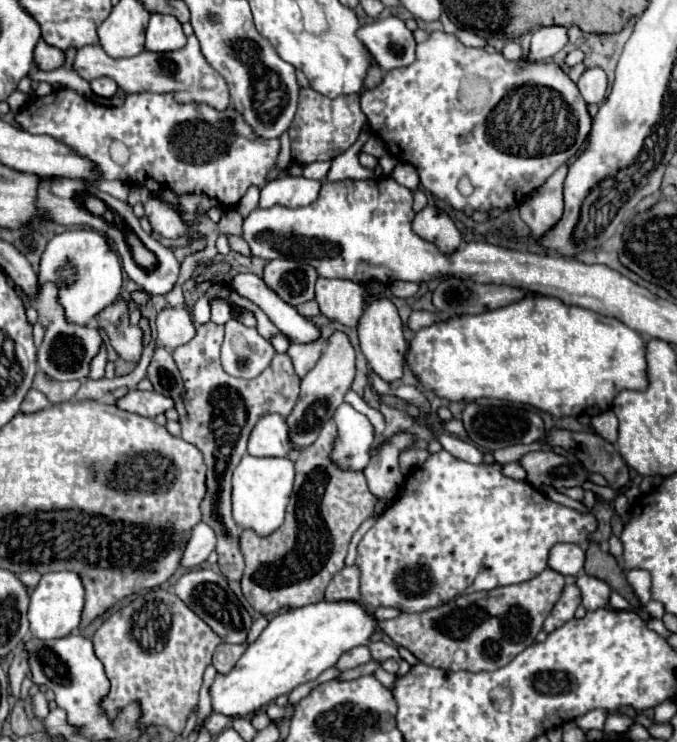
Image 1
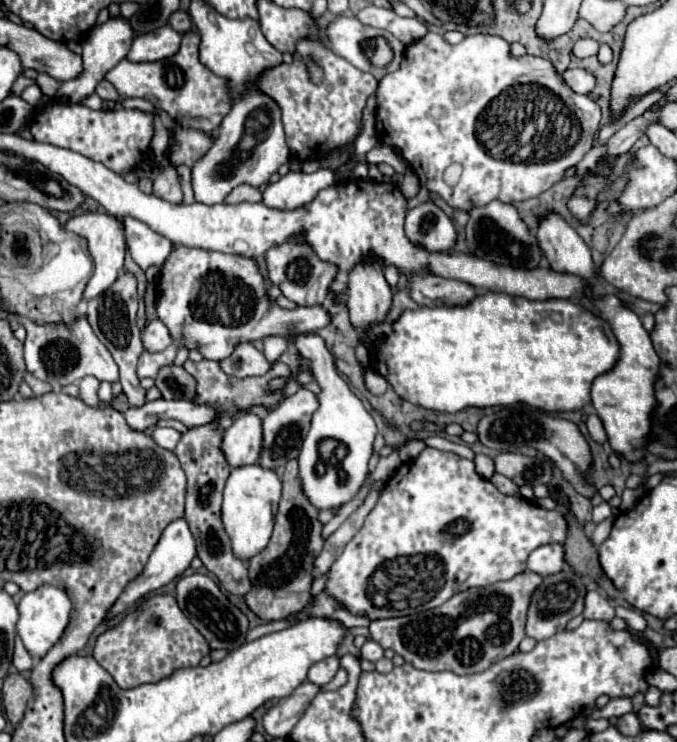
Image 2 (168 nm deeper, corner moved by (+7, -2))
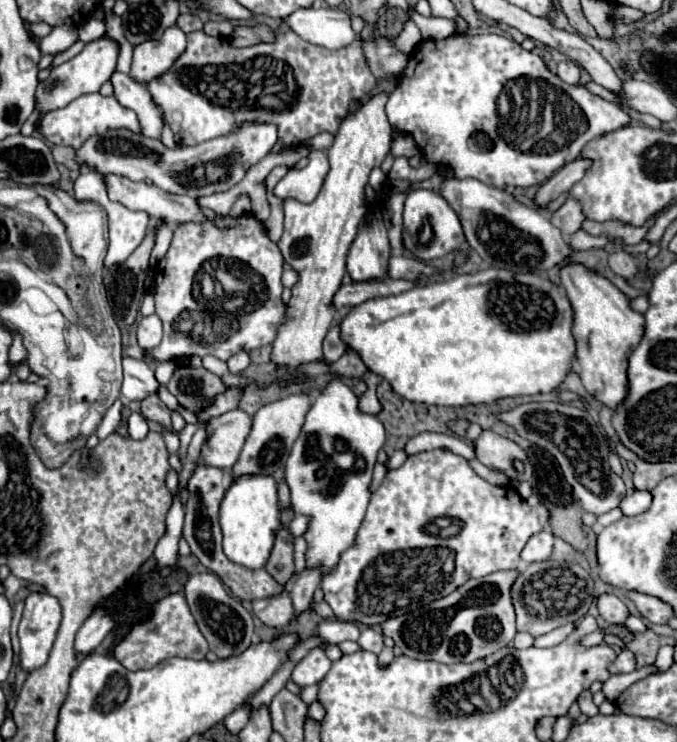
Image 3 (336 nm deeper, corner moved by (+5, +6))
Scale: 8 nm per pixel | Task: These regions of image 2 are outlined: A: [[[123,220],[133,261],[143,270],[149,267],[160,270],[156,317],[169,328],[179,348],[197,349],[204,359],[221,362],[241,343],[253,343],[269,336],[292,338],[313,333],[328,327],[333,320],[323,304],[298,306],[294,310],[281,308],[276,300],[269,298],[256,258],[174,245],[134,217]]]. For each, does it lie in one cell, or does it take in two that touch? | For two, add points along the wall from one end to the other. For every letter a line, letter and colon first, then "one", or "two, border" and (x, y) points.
A: two, border (174, 245), (166, 257), (159, 269)

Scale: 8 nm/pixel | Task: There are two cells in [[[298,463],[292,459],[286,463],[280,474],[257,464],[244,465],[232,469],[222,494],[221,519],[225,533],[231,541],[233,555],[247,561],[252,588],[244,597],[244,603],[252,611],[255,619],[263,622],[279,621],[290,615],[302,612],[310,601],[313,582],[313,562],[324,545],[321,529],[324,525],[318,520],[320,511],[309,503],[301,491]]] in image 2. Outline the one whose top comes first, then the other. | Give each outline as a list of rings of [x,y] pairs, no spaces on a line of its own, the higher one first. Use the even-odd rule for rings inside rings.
[[[292,459],[286,463],[281,475],[282,495],[277,504],[276,522],[274,523],[274,530],[270,537],[267,548],[258,555],[253,556],[247,560],[249,579],[252,581],[252,588],[244,597],[244,603],[249,611],[252,611],[255,619],[261,619],[263,622],[279,621],[281,619],[289,618],[290,615],[302,612],[308,602],[310,601],[310,592],[313,582],[312,571],[313,562],[324,545],[324,539],[321,538],[321,529],[324,525],[318,520],[320,511],[309,503],[301,491],[301,480],[298,473],[298,463],[296,459]]]
[[[257,464],[232,469],[222,494],[221,519],[231,541],[233,555],[247,561],[267,548],[274,523],[277,504],[282,495],[281,475]]]

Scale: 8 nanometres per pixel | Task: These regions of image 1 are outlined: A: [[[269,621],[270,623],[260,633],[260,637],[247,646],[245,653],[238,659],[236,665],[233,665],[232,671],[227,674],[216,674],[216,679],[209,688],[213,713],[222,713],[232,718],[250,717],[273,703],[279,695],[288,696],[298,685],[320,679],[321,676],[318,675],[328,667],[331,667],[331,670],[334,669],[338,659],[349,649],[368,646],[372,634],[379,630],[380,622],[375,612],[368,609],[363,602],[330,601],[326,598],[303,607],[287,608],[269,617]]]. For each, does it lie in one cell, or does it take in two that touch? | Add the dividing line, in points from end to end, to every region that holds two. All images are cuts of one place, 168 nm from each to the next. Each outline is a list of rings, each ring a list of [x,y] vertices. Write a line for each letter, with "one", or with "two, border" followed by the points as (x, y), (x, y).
A: one

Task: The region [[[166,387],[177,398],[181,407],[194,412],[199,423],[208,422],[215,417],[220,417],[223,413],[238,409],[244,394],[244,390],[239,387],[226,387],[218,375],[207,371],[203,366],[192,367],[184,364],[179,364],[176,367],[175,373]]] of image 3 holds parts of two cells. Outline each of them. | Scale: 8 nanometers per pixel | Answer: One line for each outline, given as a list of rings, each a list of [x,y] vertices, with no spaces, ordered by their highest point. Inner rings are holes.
[[[184,364],[176,367],[166,387],[181,407],[192,412],[208,407],[212,397],[226,388],[218,375],[207,371],[203,366]]]
[[[226,387],[224,391],[212,397],[208,407],[194,412],[196,419],[199,423],[208,422],[208,420],[215,419],[215,417],[220,417],[223,413],[238,409],[239,402],[244,394],[243,391],[239,387]]]

